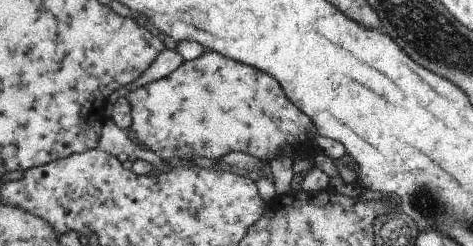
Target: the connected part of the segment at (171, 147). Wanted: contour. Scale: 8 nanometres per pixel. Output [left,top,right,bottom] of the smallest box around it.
[124,51,324,162]

